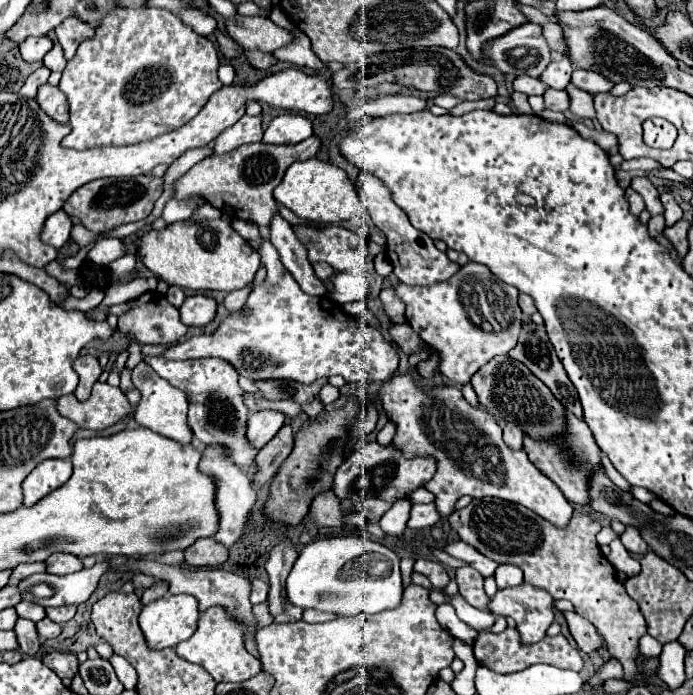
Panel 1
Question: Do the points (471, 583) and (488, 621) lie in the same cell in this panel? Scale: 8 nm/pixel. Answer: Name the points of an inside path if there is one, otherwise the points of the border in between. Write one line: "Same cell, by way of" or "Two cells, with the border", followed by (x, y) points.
Two cells, with the border (459, 593), (470, 605), (473, 605), (474, 607), (481, 609), (482, 611), (488, 610)

